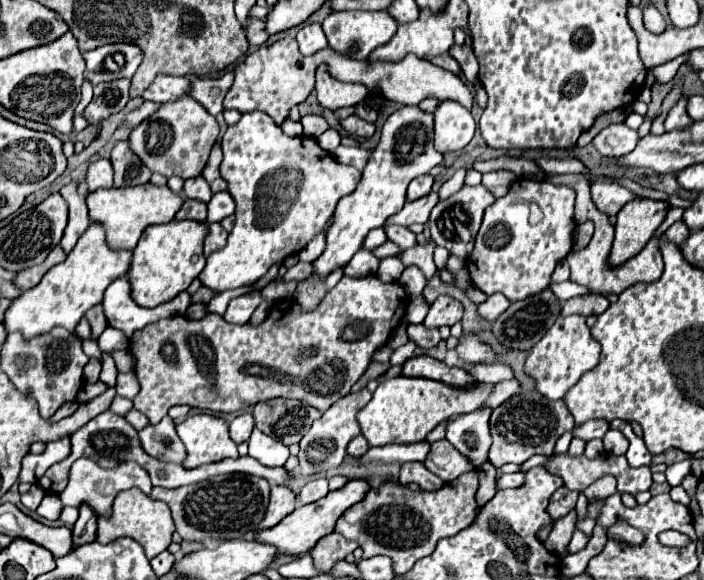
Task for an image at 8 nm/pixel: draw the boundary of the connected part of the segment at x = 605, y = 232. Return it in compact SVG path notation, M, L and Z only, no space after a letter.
M563 174L563 176L547 176L547 180L553 182L553 184L569 186L569 188L575 190L575 194L577 194L577 200L575 200L575 222L577 224L587 222L587 220L591 220L595 224L595 234L593 234L593 240L589 242L589 246L585 246L583 250L577 250L577 252L569 252L569 256L567 256L567 262L571 266L571 280L573 282L585 286L589 292L609 296L609 294L621 294L631 284L637 284L637 282L655 282L655 280L661 278L663 256L661 256L659 240L657 238L655 238L655 244L647 244L637 256L629 258L627 262L623 262L619 266L611 266L609 264L609 254L611 254L611 246L613 246L613 238L615 238L615 228L609 222L609 216L605 212L601 212L593 204L591 192L589 192L589 180L585 176Z

